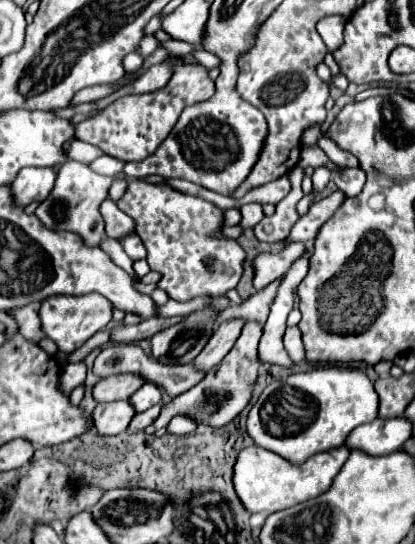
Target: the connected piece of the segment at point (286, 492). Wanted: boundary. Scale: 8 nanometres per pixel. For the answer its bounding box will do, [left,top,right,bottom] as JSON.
[233,444,351,514]

